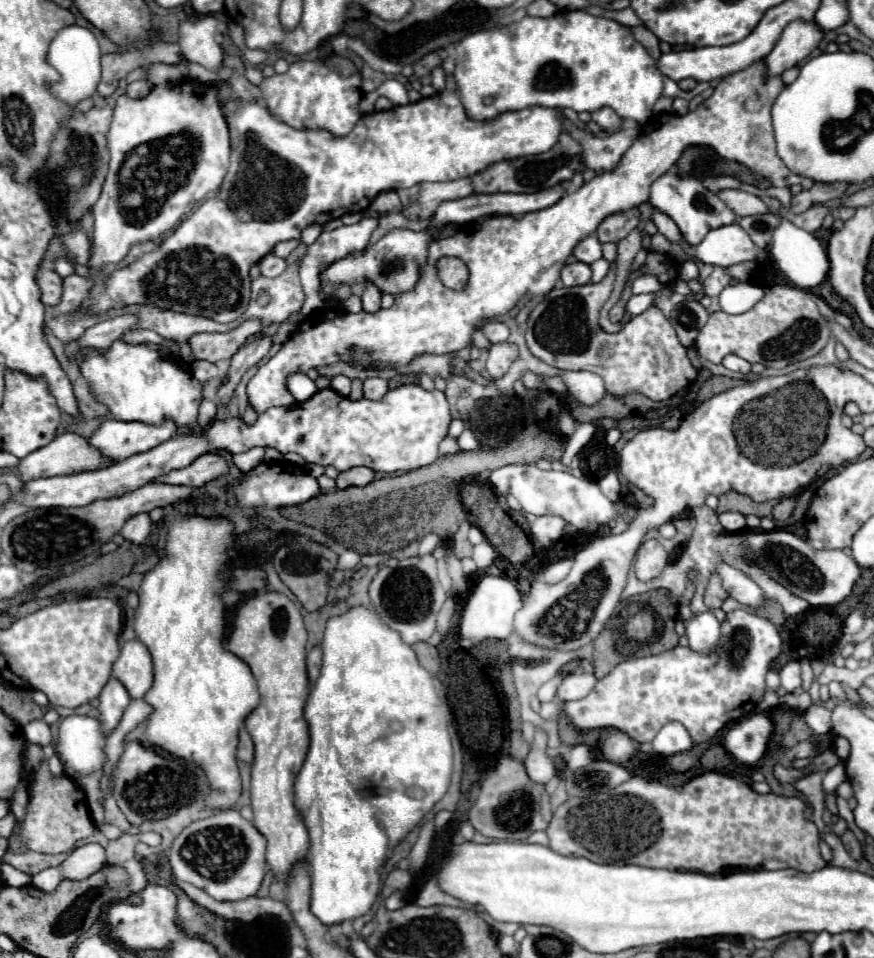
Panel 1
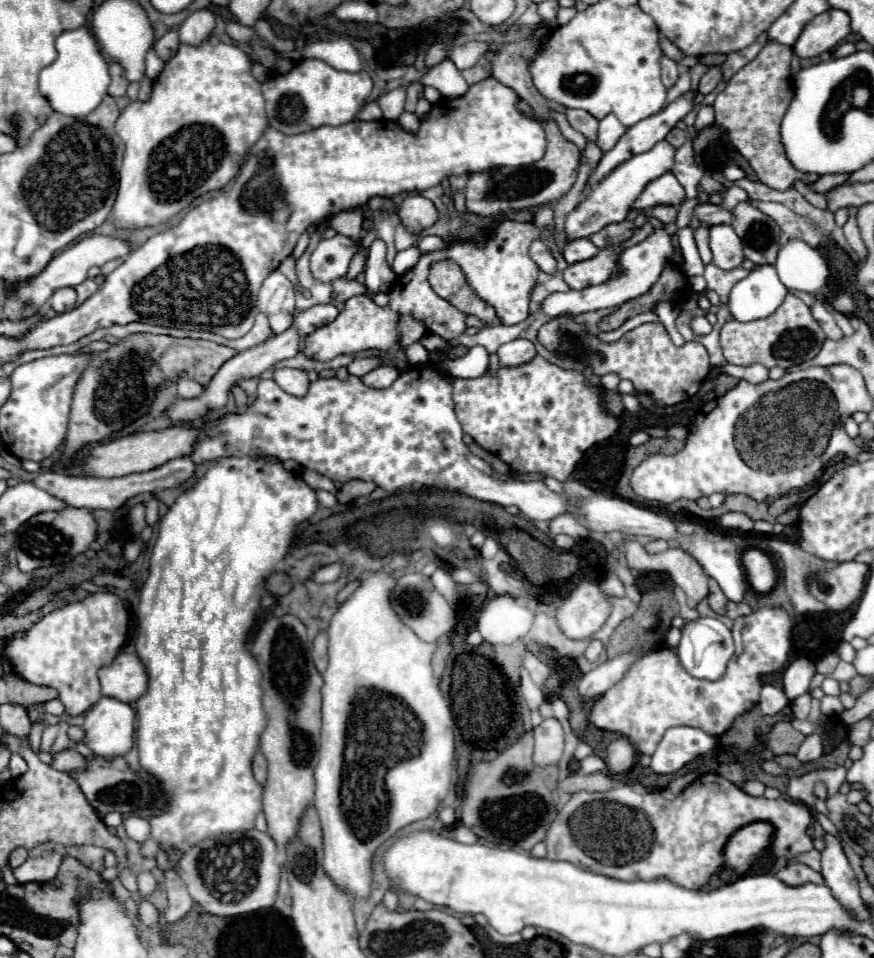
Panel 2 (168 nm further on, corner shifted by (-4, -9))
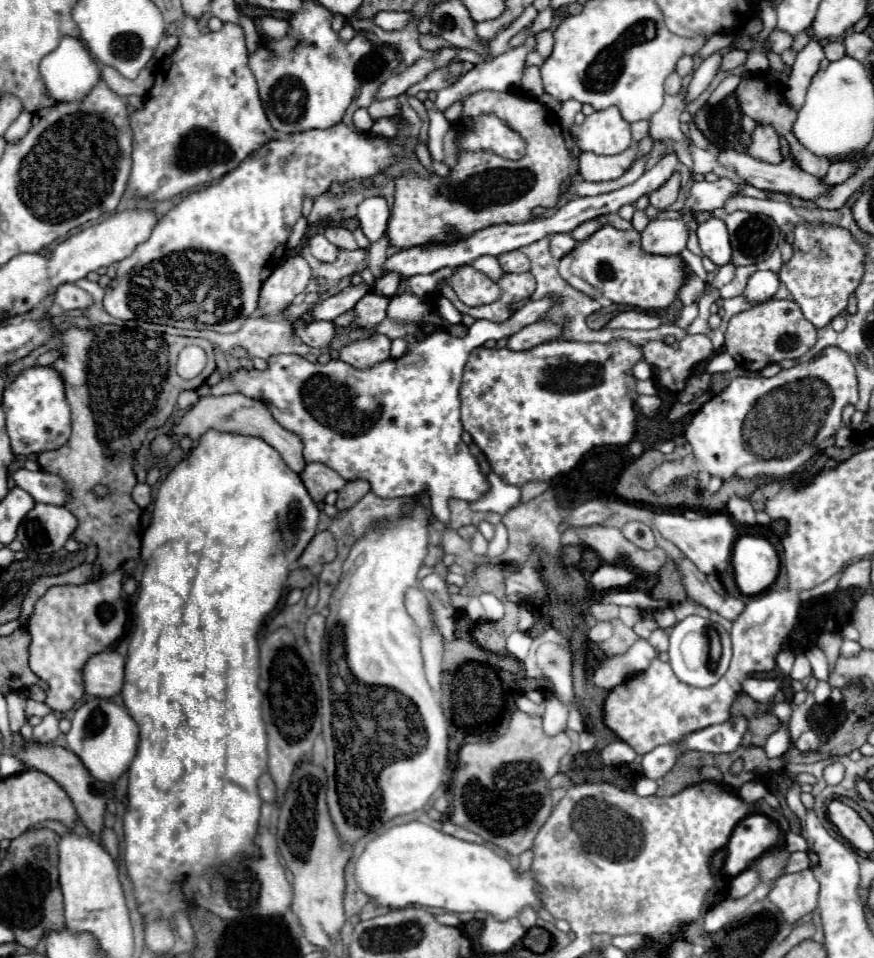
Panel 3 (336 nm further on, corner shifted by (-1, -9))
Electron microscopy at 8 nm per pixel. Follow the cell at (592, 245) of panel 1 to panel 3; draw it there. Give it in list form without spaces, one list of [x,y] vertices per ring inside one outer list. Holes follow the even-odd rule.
[[[557,233],[557,235],[551,235],[549,249],[551,249],[551,255],[553,255],[555,259],[561,259],[561,257],[565,257],[575,245],[577,245],[577,241],[575,241],[569,233]]]

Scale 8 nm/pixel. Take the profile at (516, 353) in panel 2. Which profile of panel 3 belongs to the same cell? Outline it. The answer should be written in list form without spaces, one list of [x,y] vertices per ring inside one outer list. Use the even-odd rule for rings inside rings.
[[[539,319],[537,323],[531,323],[531,325],[523,327],[519,333],[511,335],[507,347],[513,351],[525,351],[535,345],[555,341],[561,337],[561,333],[563,333],[563,325],[553,323],[549,319]]]

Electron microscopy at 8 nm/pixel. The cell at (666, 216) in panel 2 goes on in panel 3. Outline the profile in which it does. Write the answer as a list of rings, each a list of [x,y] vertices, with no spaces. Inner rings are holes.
[[[675,171],[659,189],[655,189],[655,191],[651,193],[651,197],[649,197],[649,199],[651,199],[651,205],[661,211],[661,209],[669,207],[671,203],[675,203],[677,193],[679,193],[679,187],[681,187],[679,181],[681,181],[681,173]]]

